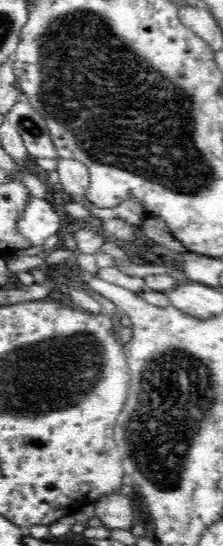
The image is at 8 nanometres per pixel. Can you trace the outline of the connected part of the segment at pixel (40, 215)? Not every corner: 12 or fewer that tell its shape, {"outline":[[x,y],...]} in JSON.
{"outline":[[30,195],[17,231],[40,246],[60,232],[51,199]]}

